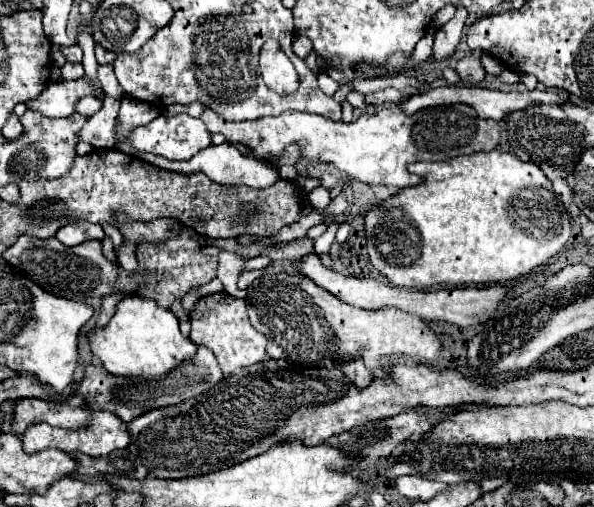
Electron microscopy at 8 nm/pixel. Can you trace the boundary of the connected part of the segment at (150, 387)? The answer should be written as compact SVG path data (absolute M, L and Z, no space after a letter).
M198 345L196 355L182 365L182 369L174 369L170 377L160 377L158 381L142 381L140 377L114 377L100 365L88 365L84 379L80 381L78 395L84 399L84 405L92 411L110 411L124 423L140 417L142 413L154 409L154 407L166 407L182 403L190 397L206 393L206 389L212 389L216 383L220 383L220 365L210 353L210 349Z

